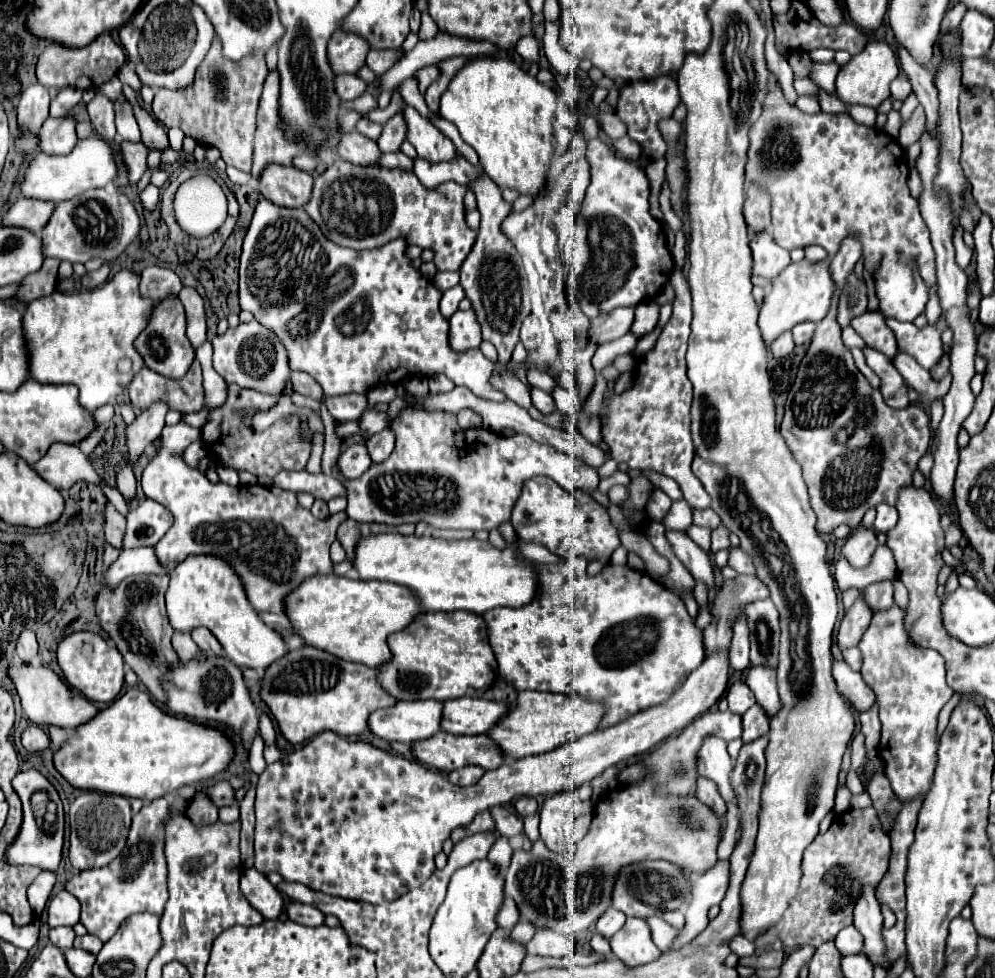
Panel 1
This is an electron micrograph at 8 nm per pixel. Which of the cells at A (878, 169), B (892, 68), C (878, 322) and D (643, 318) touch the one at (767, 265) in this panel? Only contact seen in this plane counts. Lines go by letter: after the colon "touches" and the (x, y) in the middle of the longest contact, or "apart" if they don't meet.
A: touches (777, 243)
B: apart
C: apart
D: apart

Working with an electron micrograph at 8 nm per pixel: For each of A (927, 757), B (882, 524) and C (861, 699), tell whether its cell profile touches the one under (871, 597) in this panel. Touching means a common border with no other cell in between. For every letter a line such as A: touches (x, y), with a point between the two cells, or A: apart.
A: touches (883, 609)
B: apart
C: apart

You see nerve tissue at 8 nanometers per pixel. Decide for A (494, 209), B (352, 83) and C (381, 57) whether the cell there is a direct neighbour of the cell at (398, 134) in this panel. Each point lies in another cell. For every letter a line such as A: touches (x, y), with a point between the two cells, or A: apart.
A: apart
B: apart
C: apart

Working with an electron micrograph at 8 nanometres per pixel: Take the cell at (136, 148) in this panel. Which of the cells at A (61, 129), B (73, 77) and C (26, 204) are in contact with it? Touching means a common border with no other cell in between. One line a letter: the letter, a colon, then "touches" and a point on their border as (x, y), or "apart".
A: apart
B: apart
C: apart

